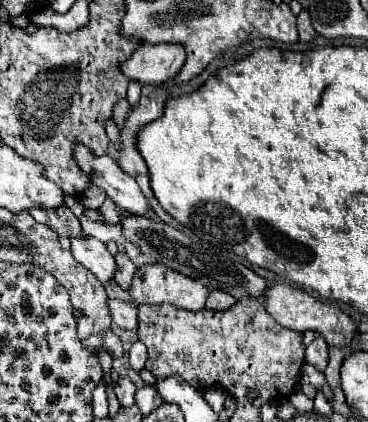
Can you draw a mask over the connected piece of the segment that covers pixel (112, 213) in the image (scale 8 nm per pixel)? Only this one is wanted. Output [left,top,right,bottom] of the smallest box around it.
[100,197,122,225]

